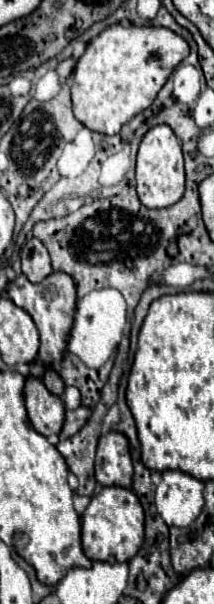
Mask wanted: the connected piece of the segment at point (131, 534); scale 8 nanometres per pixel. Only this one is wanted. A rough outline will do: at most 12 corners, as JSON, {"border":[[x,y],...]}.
{"border":[[105,486],[81,518],[89,560],[129,562],[143,544],[143,506]]}

